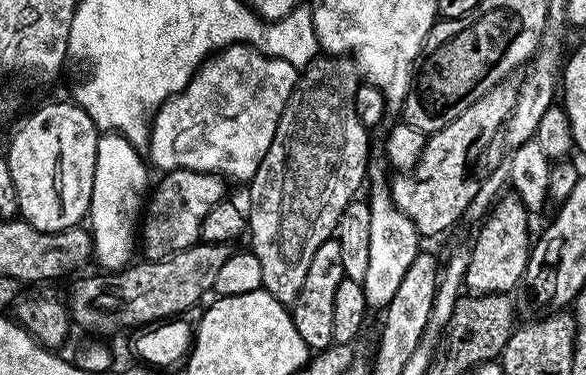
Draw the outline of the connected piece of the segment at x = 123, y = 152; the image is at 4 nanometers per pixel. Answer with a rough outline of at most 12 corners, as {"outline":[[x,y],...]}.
{"outline":[[97,143],[89,232],[103,267],[137,249],[149,193],[140,150]]}

